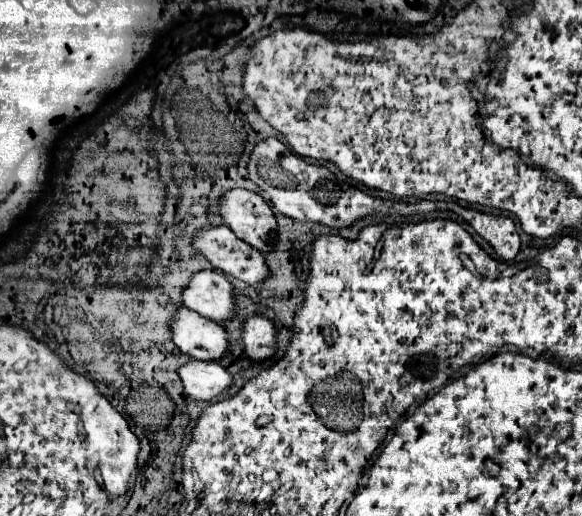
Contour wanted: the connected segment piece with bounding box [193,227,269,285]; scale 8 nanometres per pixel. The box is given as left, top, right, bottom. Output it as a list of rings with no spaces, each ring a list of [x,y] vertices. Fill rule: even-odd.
[[[229,227],[203,229],[195,237],[193,247],[205,255],[213,267],[245,281],[247,285],[255,285],[269,275],[269,267],[261,251],[235,237]]]

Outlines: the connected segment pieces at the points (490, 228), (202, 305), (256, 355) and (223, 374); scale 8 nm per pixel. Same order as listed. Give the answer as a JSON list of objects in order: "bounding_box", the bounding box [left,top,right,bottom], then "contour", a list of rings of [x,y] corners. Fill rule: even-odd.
[{"bounding_box":[453,203,519,261],"contour":[[[453,203],[453,211],[467,221],[493,249],[503,261],[515,259],[519,253],[519,237],[515,223],[509,217],[497,217],[497,215],[485,215],[475,209],[465,209],[459,203]]]},{"bounding_box":[183,271,235,321],"contour":[[[217,271],[195,273],[191,285],[183,291],[183,301],[191,311],[213,321],[227,321],[235,313],[233,285]]]},{"bounding_box":[243,315,277,361],"contour":[[[251,315],[243,327],[243,343],[253,361],[267,361],[277,353],[277,327],[263,315]]]},{"bounding_box":[179,361,233,401],"contour":[[[189,361],[179,369],[179,377],[187,395],[195,401],[211,401],[229,387],[233,387],[233,375],[217,361]]]}]

